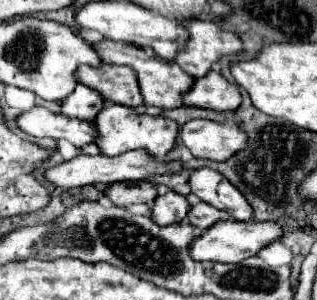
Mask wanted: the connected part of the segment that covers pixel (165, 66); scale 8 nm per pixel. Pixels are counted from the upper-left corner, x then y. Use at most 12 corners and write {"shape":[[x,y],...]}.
{"shape":[[100,40],[104,64],[138,76],[144,104],[182,106],[194,78],[152,48]]}

